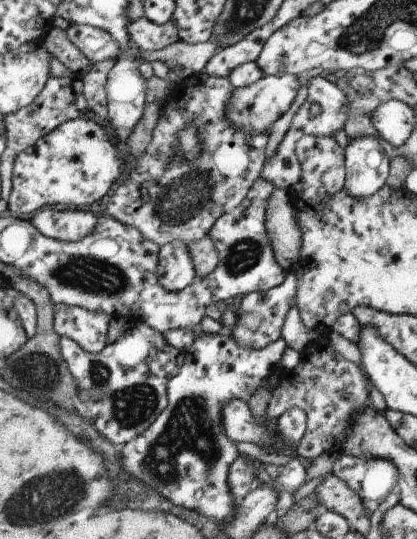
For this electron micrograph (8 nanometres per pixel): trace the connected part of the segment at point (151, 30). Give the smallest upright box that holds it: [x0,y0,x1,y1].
[129,16,179,51]

